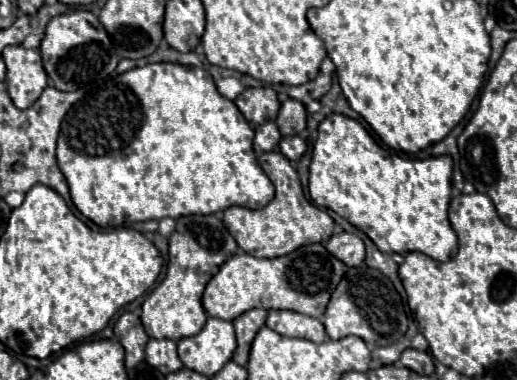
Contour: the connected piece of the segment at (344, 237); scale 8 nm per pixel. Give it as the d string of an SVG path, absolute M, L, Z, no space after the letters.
M334 234L326 244L326 250L336 256L338 260L342 260L346 266L358 266L362 264L366 250L364 250L364 242L356 236L356 234Z

